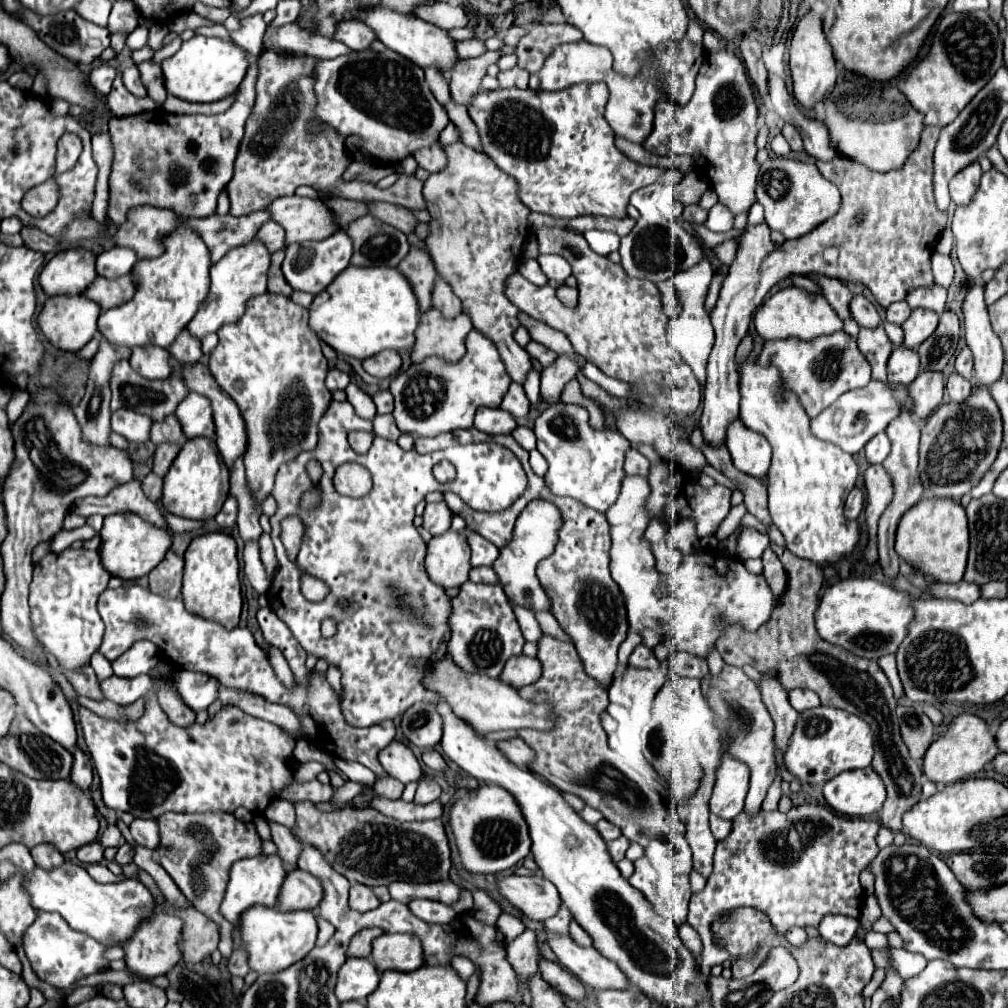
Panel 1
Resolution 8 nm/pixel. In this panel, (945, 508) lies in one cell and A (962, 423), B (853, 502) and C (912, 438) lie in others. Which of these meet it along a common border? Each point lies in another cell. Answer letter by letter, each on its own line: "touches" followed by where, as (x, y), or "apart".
A: touches (943, 497)
B: apart
C: touches (899, 523)

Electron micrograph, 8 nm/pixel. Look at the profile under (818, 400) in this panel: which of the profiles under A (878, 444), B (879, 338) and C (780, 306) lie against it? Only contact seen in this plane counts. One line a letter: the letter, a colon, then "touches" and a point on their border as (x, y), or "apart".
A: apart
B: touches (864, 357)
C: touches (802, 338)

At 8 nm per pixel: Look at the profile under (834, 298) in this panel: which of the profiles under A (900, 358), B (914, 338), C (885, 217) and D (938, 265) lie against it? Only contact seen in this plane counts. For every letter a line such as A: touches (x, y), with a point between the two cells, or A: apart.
A: apart
B: apart
C: touches (824, 274)
D: apart

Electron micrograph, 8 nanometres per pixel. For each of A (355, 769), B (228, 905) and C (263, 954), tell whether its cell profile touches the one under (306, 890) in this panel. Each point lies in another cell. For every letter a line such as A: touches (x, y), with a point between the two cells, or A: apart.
A: apart
B: touches (280, 888)
C: touches (294, 910)

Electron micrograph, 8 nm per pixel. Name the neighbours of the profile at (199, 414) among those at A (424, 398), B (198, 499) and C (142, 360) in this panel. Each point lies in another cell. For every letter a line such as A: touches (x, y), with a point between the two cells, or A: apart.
A: apart
B: touches (201, 436)
C: apart

